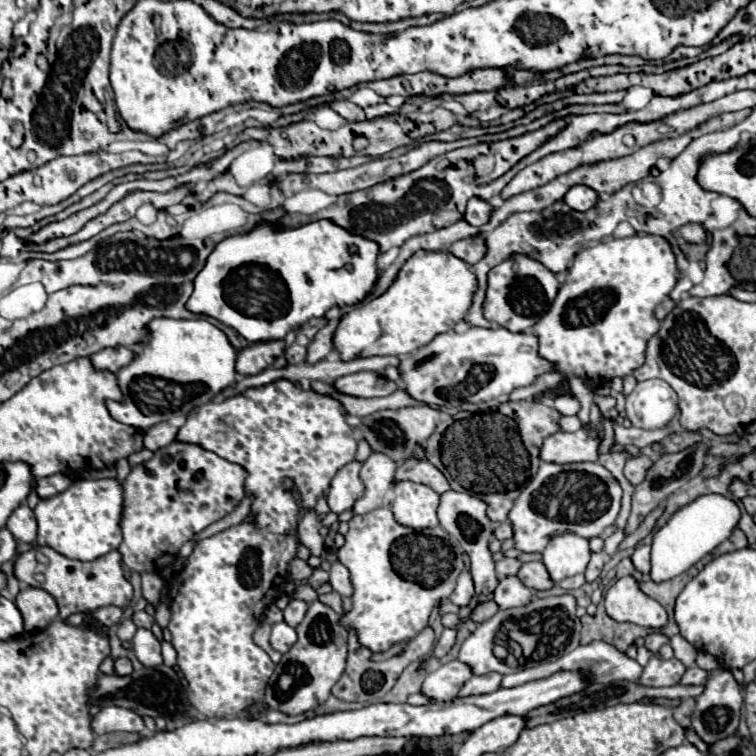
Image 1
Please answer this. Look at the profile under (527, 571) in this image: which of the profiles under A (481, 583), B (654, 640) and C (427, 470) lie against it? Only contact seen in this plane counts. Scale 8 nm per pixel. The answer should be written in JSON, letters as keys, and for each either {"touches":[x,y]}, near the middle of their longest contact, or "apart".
{"A":"apart","B":"apart","C":"apart"}

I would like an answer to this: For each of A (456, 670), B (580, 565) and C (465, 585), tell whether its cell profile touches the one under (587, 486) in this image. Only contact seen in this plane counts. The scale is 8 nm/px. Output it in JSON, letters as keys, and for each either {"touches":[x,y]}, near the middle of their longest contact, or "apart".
{"A":"apart","B":{"touches":[564,533]},"C":"apart"}

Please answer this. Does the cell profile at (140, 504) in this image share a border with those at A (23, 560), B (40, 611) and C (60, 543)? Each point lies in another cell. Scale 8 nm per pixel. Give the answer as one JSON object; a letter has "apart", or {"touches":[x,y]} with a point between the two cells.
{"A":{"touches":[121,558]},"B":"apart","C":{"touches":[121,516]}}

